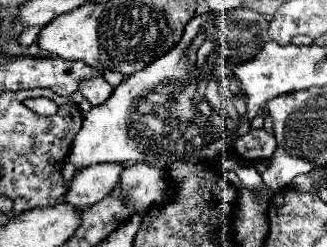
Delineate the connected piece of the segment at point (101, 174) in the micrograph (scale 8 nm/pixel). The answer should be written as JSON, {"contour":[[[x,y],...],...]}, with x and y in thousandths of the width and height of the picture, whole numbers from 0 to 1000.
{"contour":[[[291,664],[235,688],[205,761],[199,818],[254,850],[315,810],[358,745],[376,696],[370,664]]]}

